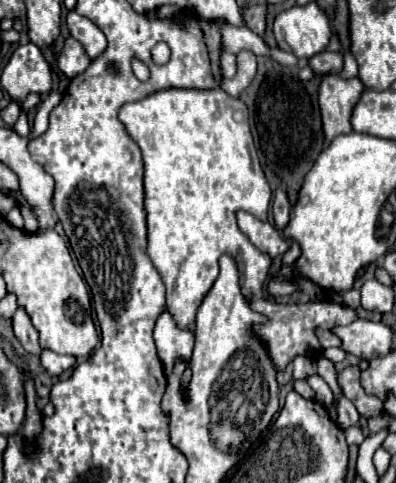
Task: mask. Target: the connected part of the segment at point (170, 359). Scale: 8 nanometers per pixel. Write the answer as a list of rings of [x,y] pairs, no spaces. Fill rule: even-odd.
[[[164,310],[154,328],[154,344],[158,350],[158,358],[162,362],[164,374],[170,376],[172,368],[178,360],[184,360],[186,364],[190,362],[194,334],[190,330],[176,328],[176,322],[168,314],[168,310]]]

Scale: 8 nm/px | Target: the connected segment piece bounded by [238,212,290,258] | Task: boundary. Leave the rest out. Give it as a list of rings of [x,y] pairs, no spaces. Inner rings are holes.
[[[238,212],[238,226],[260,252],[264,252],[272,258],[282,256],[290,248],[286,238],[282,236],[282,232],[278,232],[272,224],[254,218],[248,212]]]

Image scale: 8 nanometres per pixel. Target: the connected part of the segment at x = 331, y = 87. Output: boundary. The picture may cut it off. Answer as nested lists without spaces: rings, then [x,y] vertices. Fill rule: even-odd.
[[[326,74],[320,82],[320,112],[324,124],[324,136],[330,142],[332,138],[350,132],[350,116],[364,84],[360,78],[340,78],[340,74]]]

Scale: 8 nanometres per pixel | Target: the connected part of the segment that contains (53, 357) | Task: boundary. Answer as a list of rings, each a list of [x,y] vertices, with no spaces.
[[[44,350],[44,352],[40,354],[40,358],[42,358],[42,366],[48,370],[50,376],[60,376],[64,370],[72,368],[74,362],[76,362],[74,356],[56,354],[56,352],[52,352],[52,350]]]

